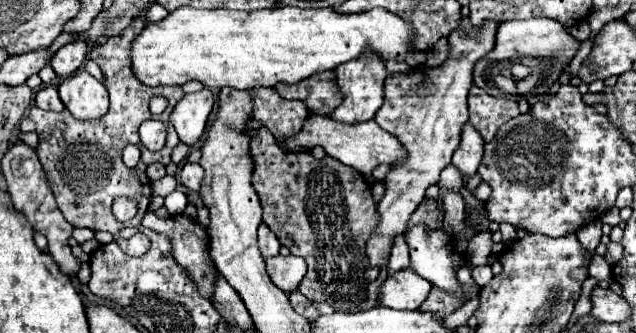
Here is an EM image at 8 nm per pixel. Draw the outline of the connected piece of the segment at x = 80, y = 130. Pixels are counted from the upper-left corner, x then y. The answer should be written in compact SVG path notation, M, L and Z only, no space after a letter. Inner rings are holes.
M136 18L126 30L124 36L118 36L116 40L108 40L102 46L94 46L90 52L90 58L100 66L104 74L104 86L109 93L110 110L98 118L98 120L88 120L80 122L72 118L66 110L62 112L46 112L36 106L32 106L28 118L36 122L36 132L40 138L40 144L36 148L38 158L46 170L50 188L56 196L58 208L64 214L64 218L76 226L76 228L90 228L90 230L104 230L114 236L114 242L130 256L142 256L150 248L150 240L144 234L134 234L132 238L124 240L118 238L118 220L112 214L112 202L118 196L126 196L138 202L138 212L132 220L126 222L126 226L140 226L144 212L148 210L152 190L150 190L150 180L146 176L146 166L152 162L170 162L170 154L174 146L180 142L176 136L176 130L170 126L170 112L174 110L176 102L184 96L180 86L146 86L142 84L134 72L132 72L132 62L130 62L130 48L134 38L144 30L144 22ZM154 96L164 96L168 100L168 108L156 116L156 120L162 120L168 126L168 138L166 146L160 152L150 152L142 146L138 138L138 126L144 120L152 120L152 112L148 110L148 104ZM128 144L136 144L142 150L142 158L136 168L128 168L122 162L122 150Z

